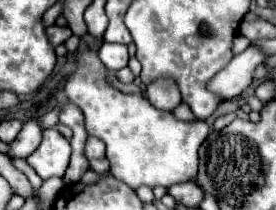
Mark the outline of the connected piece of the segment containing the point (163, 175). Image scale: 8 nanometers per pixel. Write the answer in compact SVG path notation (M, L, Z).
M94 51L76 53L76 59L78 69L66 83L66 95L84 113L88 135L106 143L110 173L132 189L140 185L170 187L174 183L194 181L194 173L198 171L198 149L208 137L208 123L180 121L172 111L156 109L140 95L118 91L106 81L106 69Z

